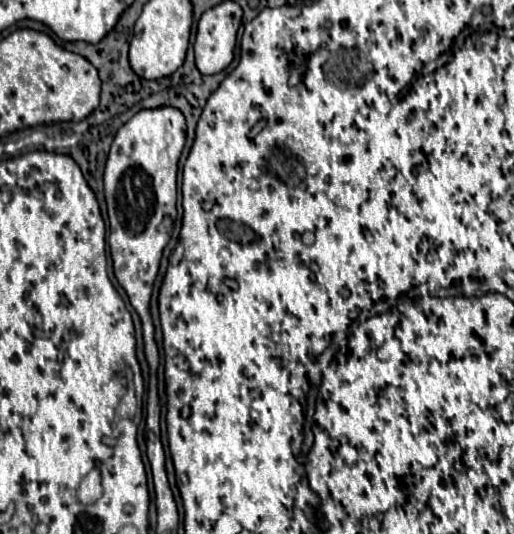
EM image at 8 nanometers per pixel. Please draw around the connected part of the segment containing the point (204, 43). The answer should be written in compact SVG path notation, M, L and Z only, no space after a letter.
M233 1L203 13L195 37L195 63L201 75L215 75L233 61L241 17L241 7Z

